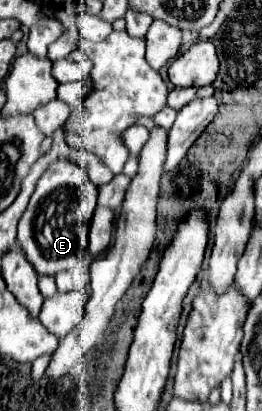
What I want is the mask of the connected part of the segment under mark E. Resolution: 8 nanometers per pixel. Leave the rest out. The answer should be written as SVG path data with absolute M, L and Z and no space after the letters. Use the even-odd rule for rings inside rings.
M70 158L54 160L40 176L26 212L18 222L18 244L38 276L72 270L82 262L88 248L88 226L96 210L98 188L90 182L88 170Z

